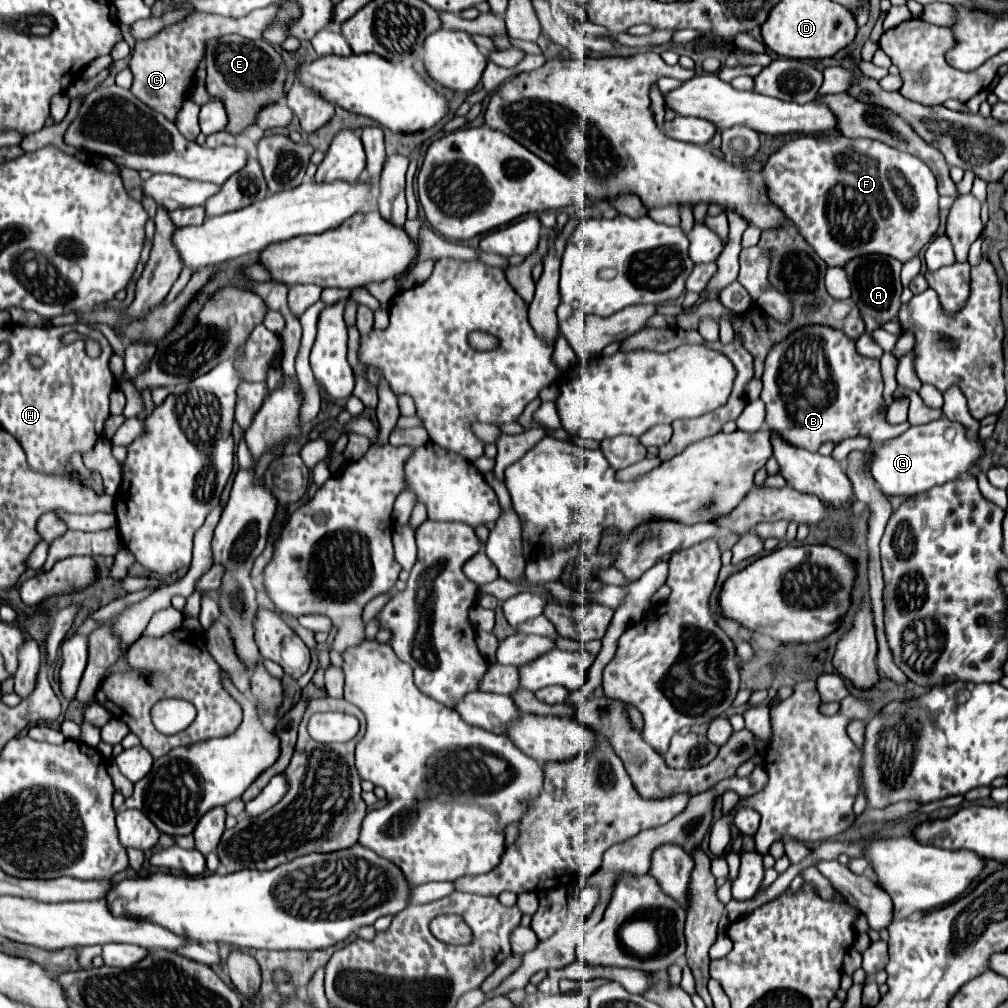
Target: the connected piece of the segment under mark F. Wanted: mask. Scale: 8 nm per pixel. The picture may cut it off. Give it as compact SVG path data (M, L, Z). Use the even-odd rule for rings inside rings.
M831 134L831 136L797 136L789 142L785 142L779 150L775 150L767 162L763 164L761 168L761 180L767 188L767 194L769 198L773 200L773 204L783 210L785 218L799 230L799 234L811 244L811 248L825 260L827 266L845 266L847 260L855 258L855 256L863 256L863 254L887 254L887 256L893 256L901 262L907 262L909 258L917 256L921 252L921 248L931 240L931 236L937 232L937 226L939 226L939 208L937 208L937 200L939 200L939 194L937 194L937 180L935 176L931 174L931 170L927 168L927 164L911 154L905 154L905 152L899 152L887 144L881 144L881 142L875 142L875 140L869 140L869 138L847 138L847 136L841 136L841 134Z

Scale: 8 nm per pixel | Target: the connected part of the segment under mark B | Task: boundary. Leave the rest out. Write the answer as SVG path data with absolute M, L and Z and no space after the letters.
M807 326L779 342L765 360L761 400L767 406L767 428L785 442L817 452L827 440L845 440L865 434L873 442L887 442L909 428L909 422L893 426L879 412L883 402L881 366L875 358L859 356L855 342L841 330Z

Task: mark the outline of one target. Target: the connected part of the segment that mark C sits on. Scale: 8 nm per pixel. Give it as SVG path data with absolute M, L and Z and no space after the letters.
M277 8L255 10L251 12L251 16L245 16L245 18L223 18L215 14L195 12L187 16L187 20L181 20L179 24L165 28L155 38L139 40L131 56L131 74L133 74L131 92L147 106L155 108L157 112L163 112L169 120L175 120L181 108L181 102L187 98L193 86L197 64L203 60L205 42L211 38L219 38L223 34L241 34L245 38L257 40L261 38L263 30L271 24L275 14L277 14Z

